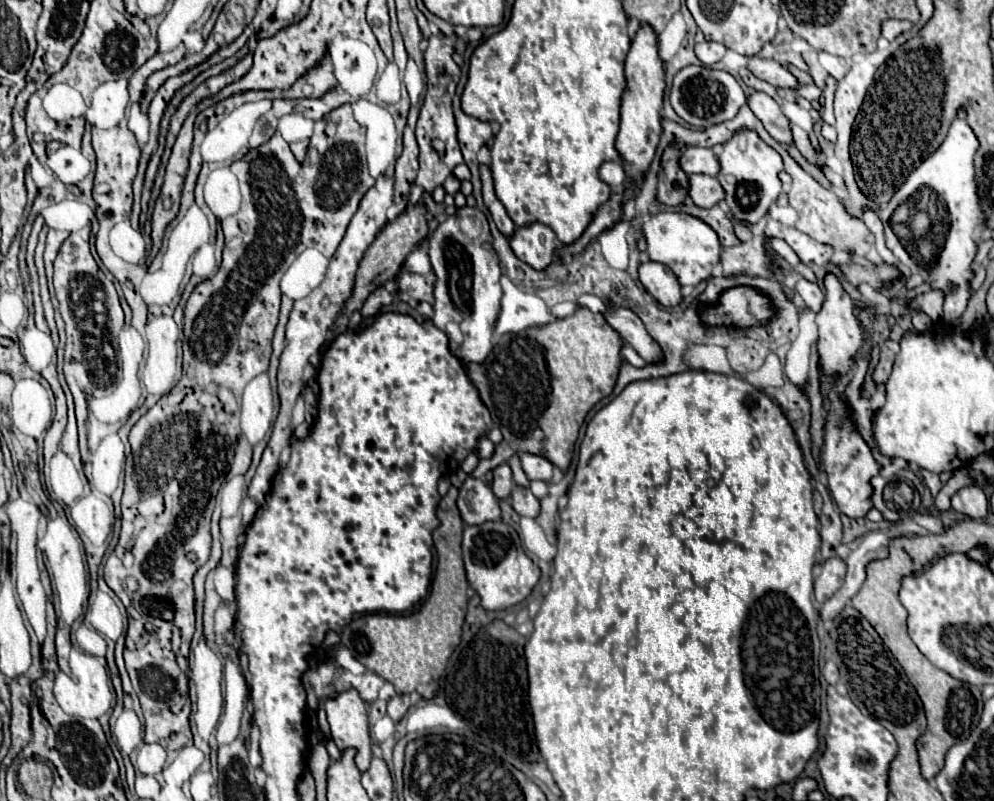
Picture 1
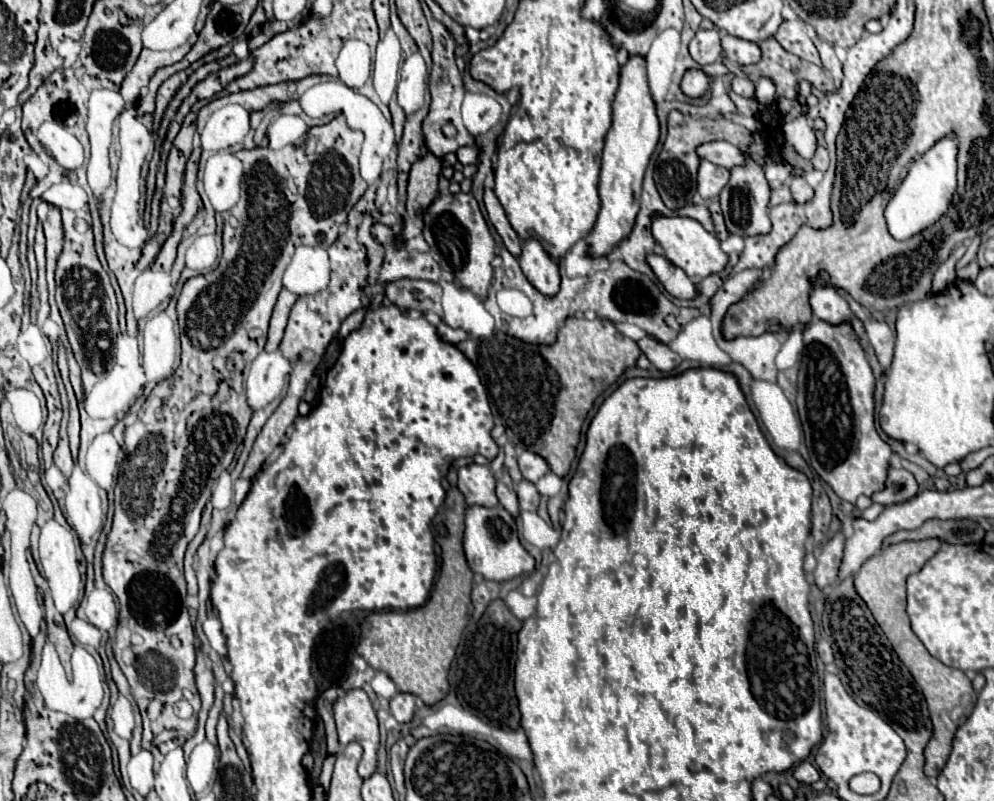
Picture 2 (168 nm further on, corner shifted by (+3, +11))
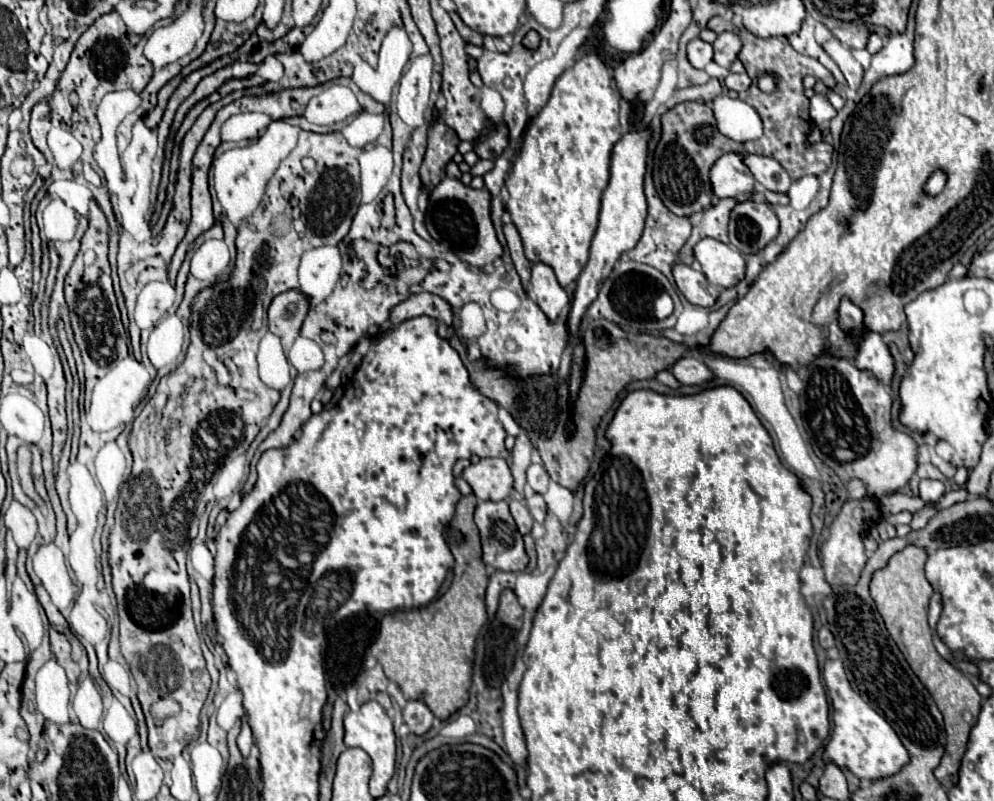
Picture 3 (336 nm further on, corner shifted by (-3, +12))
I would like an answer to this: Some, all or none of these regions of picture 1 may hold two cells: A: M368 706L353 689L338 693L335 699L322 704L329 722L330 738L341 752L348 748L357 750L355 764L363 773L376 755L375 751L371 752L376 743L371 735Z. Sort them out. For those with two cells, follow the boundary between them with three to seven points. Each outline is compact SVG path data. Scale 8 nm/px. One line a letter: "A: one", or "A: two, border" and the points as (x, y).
A: one

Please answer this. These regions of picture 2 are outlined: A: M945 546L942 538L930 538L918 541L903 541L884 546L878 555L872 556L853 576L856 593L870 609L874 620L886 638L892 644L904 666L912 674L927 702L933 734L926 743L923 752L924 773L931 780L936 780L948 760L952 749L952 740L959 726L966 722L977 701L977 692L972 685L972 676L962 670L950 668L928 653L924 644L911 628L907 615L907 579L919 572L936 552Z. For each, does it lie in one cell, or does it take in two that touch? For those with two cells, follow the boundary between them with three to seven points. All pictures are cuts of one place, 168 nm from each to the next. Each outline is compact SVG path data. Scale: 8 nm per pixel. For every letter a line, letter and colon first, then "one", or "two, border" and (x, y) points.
A: one

